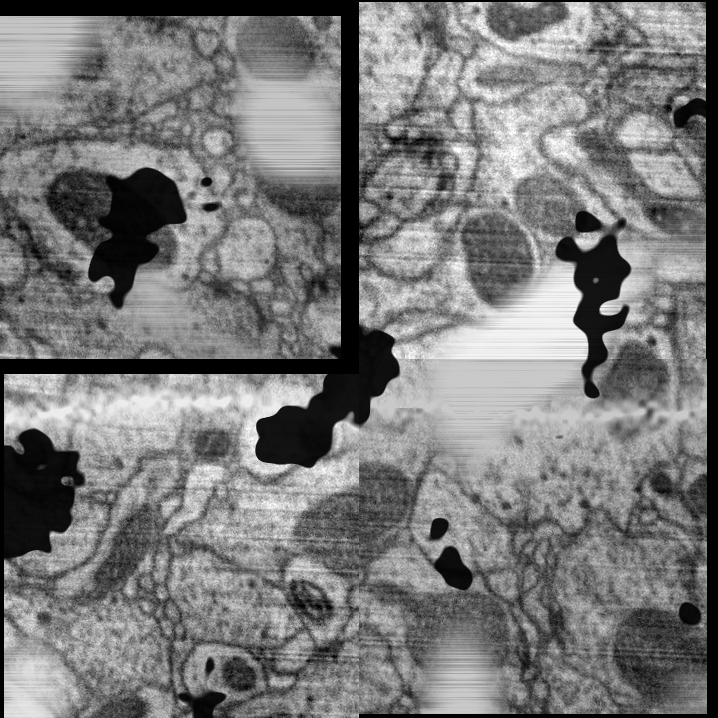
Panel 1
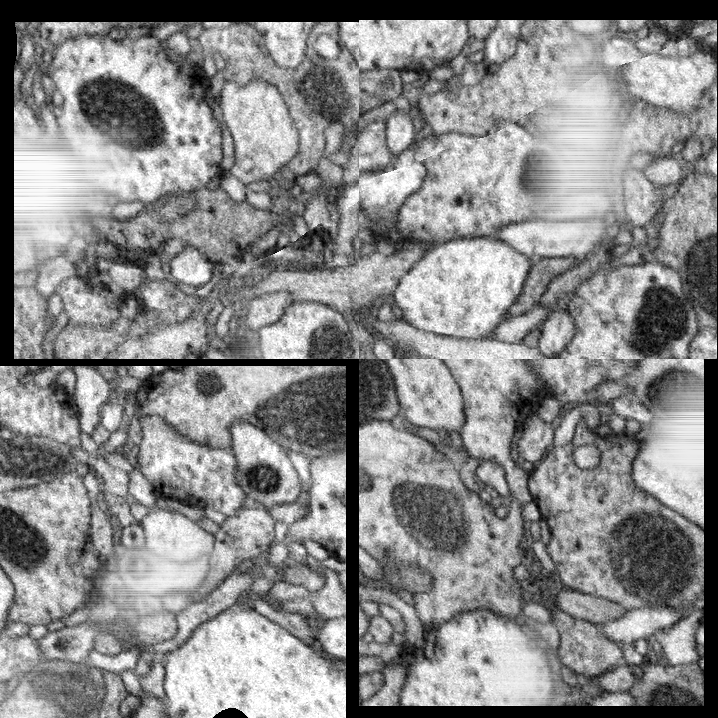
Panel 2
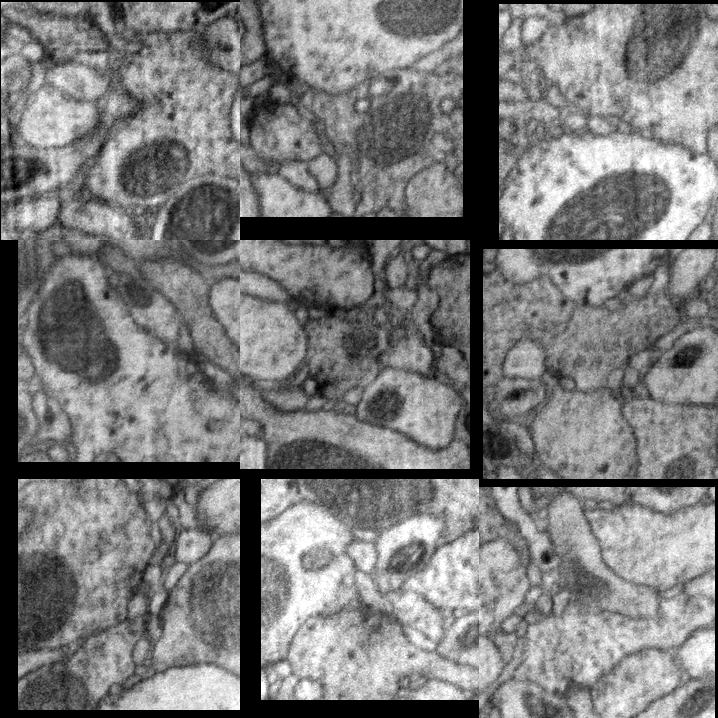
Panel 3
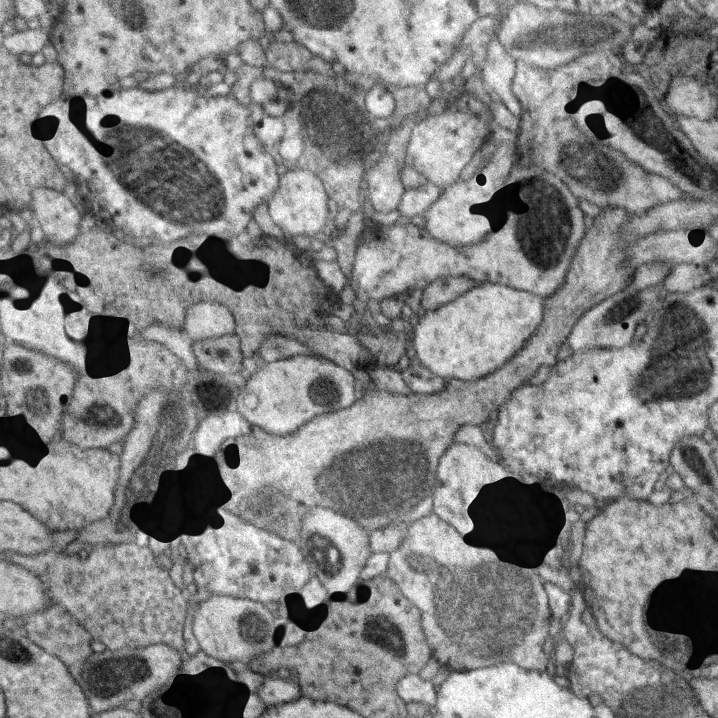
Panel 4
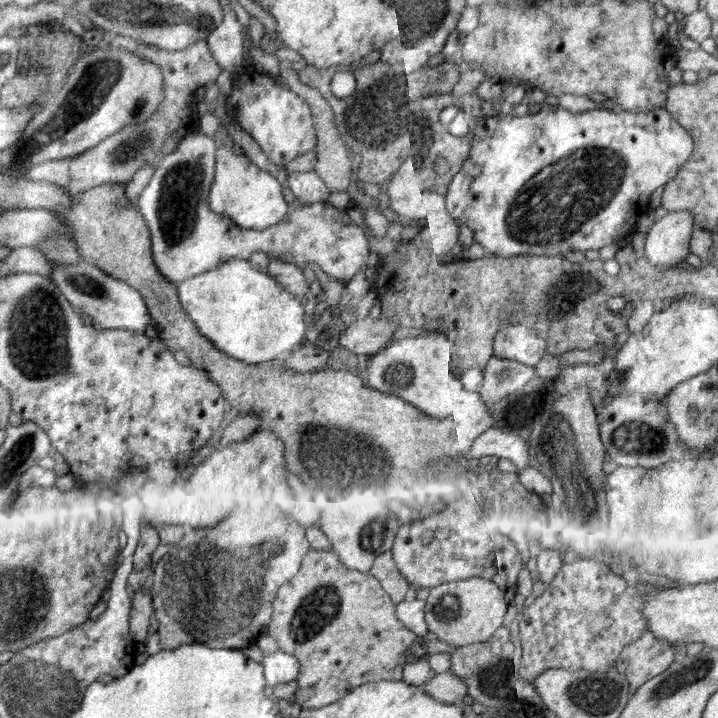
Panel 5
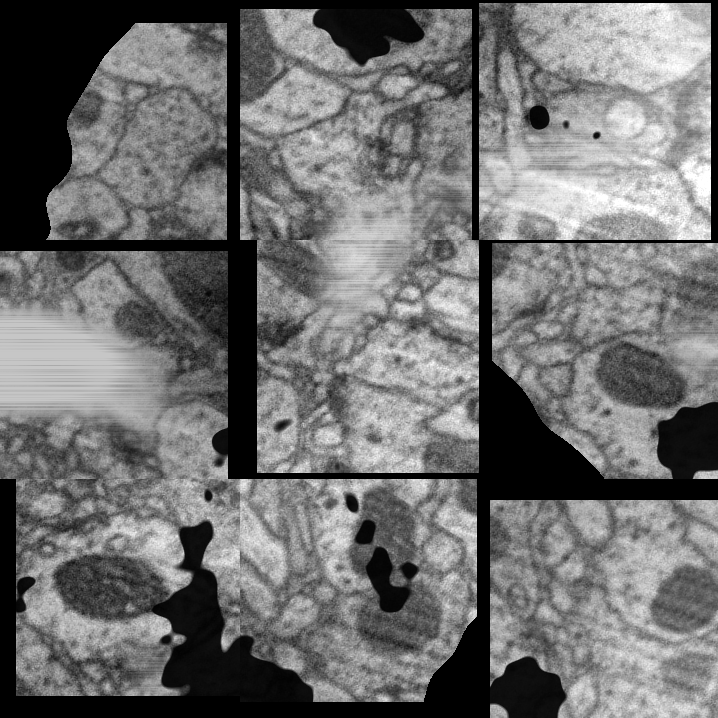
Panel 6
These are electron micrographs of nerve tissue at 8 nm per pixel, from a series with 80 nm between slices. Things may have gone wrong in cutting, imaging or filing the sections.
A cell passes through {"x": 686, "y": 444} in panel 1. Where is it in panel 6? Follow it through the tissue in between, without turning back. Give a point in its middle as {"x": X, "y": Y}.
{"x": 442, "y": 552}

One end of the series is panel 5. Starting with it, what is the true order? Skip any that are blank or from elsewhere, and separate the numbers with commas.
5, 4, 1, 3, 6, 2

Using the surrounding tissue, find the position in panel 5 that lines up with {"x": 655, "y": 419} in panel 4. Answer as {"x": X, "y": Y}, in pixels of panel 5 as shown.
{"x": 69, "y": 399}

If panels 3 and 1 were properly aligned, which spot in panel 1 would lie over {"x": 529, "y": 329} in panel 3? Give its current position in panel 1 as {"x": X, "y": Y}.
{"x": 153, "y": 331}

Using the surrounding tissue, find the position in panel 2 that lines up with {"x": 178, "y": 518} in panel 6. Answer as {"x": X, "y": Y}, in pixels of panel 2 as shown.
{"x": 133, "y": 213}

